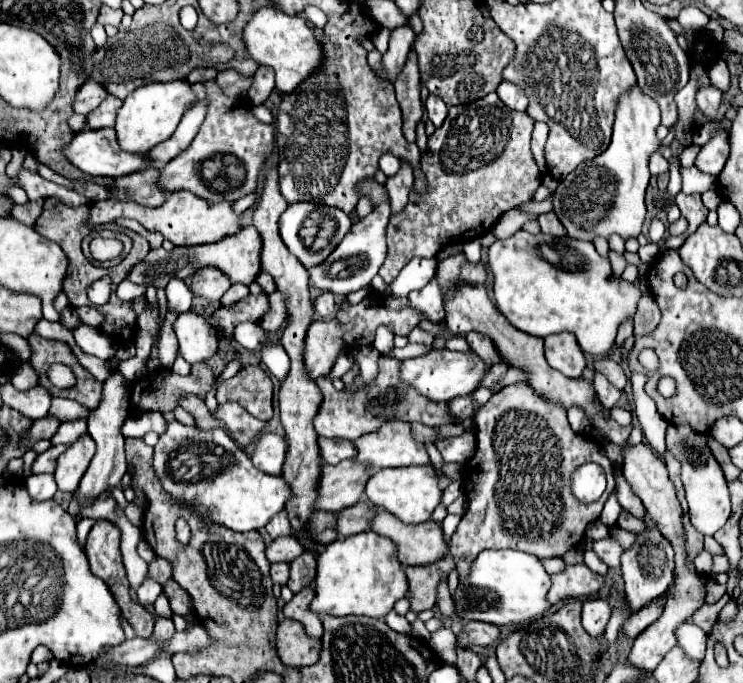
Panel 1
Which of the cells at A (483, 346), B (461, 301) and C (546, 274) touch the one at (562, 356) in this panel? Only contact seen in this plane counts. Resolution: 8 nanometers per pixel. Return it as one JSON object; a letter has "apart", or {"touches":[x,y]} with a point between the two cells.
{"A":"apart","B":{"touches":[553,367]},"C":{"touches":[573,336]}}

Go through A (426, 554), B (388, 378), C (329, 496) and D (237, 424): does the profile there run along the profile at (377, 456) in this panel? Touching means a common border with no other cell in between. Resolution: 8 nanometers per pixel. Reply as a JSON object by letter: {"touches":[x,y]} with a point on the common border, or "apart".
{"A":"apart","B":{"touches":[380,427]},"C":{"touches":[364,462]},"D":"apart"}

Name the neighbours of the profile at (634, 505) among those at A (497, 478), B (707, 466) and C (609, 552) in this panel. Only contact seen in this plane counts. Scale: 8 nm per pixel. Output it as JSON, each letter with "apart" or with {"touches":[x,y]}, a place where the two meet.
{"A":{"touches":[615,481]},"B":"apart","C":"apart"}

